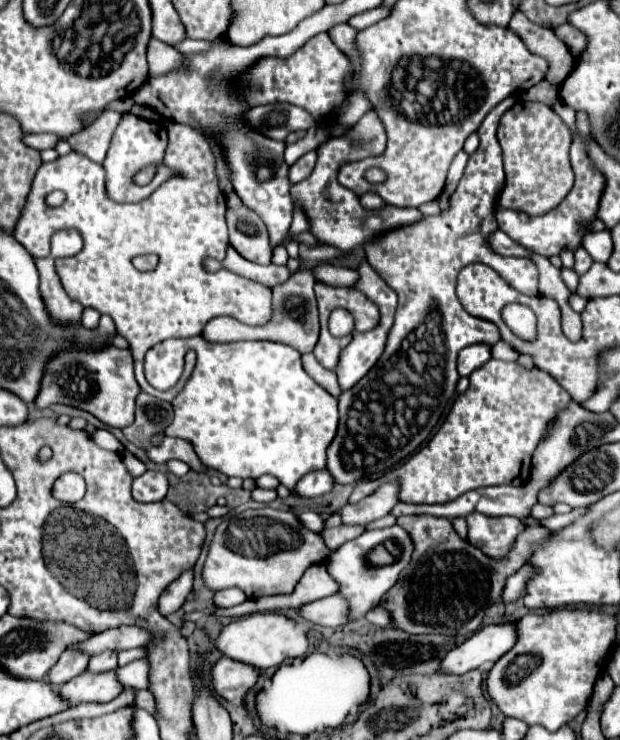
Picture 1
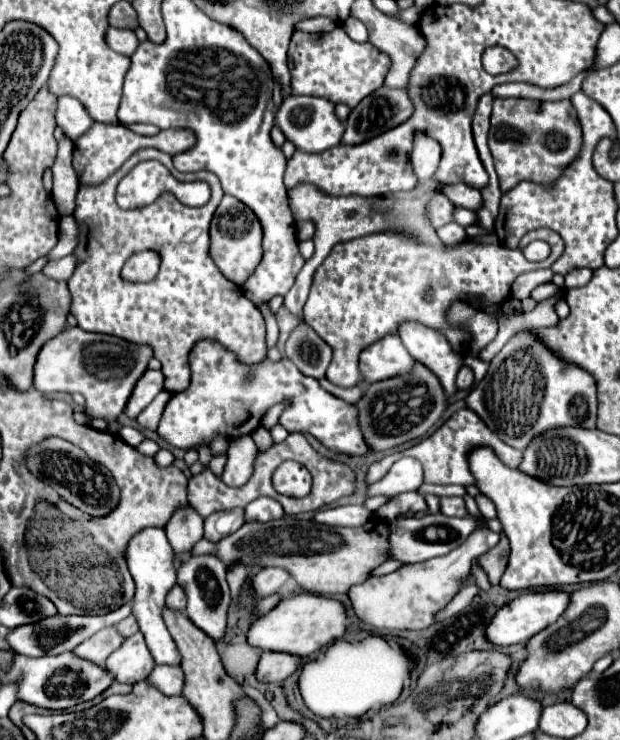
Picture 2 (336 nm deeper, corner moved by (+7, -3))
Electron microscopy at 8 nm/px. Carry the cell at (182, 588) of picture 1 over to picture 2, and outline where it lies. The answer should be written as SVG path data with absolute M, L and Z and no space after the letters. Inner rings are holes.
M191 505L179 507L179 511L175 511L175 515L169 519L165 531L175 551L175 561L179 563L187 551L191 551L191 547L203 537L203 517L199 517Z

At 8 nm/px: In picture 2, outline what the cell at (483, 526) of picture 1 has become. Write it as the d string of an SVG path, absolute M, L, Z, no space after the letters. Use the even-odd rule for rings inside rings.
M441 497L441 513L447 517L463 517L467 515L463 497Z

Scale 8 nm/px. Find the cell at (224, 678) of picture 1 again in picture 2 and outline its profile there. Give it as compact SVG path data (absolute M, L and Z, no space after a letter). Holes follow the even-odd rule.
M265 651L257 667L257 679L265 683L279 683L301 667L301 657L279 651Z

